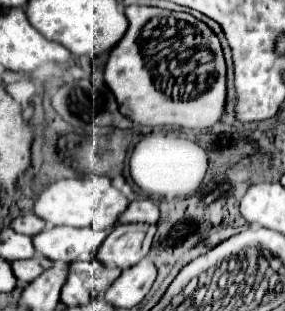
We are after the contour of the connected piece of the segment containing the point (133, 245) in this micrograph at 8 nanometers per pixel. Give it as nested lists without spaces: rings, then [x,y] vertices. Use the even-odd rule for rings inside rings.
[[[149,223],[117,225],[115,231],[103,241],[97,257],[107,267],[129,269],[137,265],[143,257],[147,257],[153,235],[155,235],[155,225]]]

